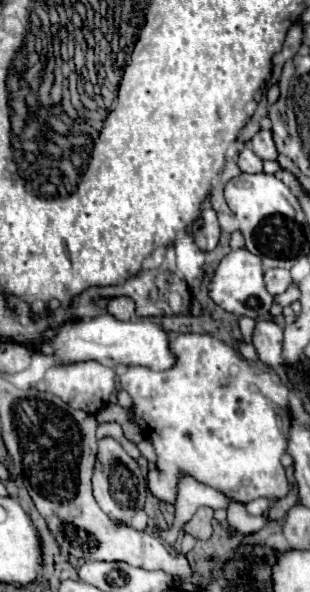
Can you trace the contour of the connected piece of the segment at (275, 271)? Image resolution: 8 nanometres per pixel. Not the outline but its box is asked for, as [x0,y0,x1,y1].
[264,268,292,294]

